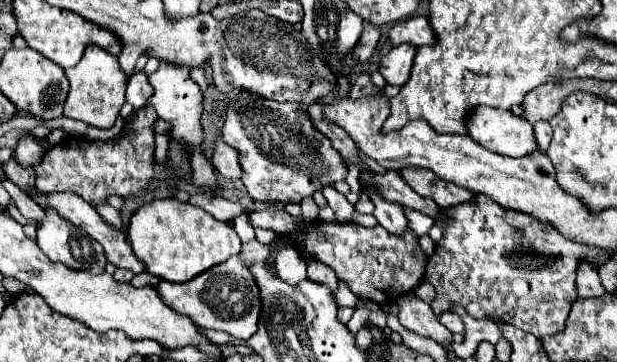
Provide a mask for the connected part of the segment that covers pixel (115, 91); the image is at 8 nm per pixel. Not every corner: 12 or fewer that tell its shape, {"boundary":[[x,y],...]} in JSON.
{"boundary":[[89,45],[65,71],[63,117],[111,129],[125,103],[125,73]]}

